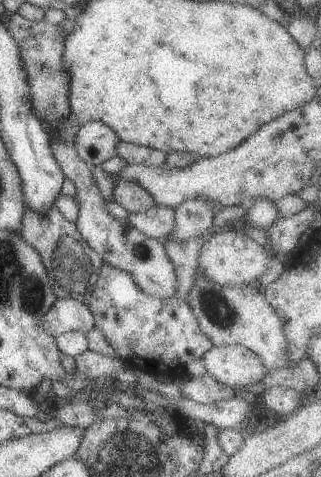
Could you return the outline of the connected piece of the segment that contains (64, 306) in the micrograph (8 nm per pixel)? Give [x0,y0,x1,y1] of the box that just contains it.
[42,298,95,337]

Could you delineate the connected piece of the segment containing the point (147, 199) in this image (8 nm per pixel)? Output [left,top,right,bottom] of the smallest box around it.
[112,179,156,213]

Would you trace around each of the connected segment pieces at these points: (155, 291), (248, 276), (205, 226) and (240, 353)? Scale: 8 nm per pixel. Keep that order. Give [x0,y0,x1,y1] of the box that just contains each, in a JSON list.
[[51,118,177,297],[198,230,270,286],[167,198,215,242],[202,345,267,387]]

